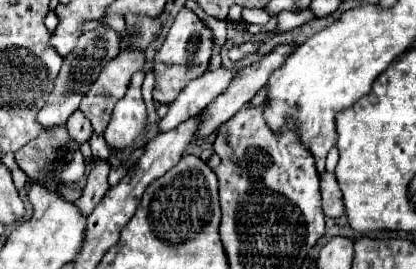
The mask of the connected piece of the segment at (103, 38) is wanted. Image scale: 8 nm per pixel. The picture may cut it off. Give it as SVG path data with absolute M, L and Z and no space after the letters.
M99 26L99 28L91 30L91 32L87 32L85 36L81 36L77 40L75 50L65 56L63 66L61 66L61 72L59 72L59 76L55 80L55 90L51 92L47 104L39 110L37 120L43 126L47 126L47 128L63 124L79 108L79 102L81 102L83 94L97 80L97 76L103 70L103 66L109 60L113 60L117 54L119 54L119 34L113 28L109 28L109 26Z

